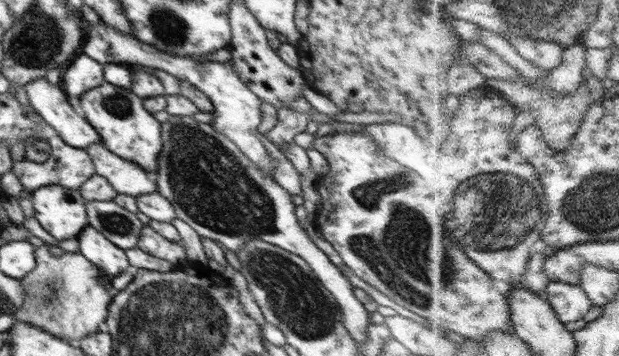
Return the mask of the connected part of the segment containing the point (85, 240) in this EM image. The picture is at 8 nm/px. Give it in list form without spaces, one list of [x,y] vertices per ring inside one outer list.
[[[90,225],[82,229],[77,240],[79,252],[111,278],[118,276],[130,266],[125,250],[118,248]]]

